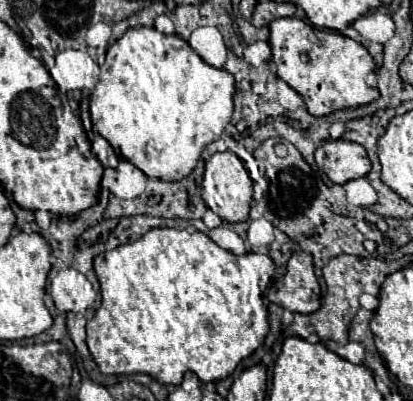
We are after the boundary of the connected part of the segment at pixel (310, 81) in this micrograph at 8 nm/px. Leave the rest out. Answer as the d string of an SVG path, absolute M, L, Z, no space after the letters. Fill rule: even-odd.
M295 17L275 19L269 23L269 29L275 73L303 97L311 115L325 117L379 99L379 89L365 83L365 77L375 71L375 61L361 43L337 31L317 29Z

